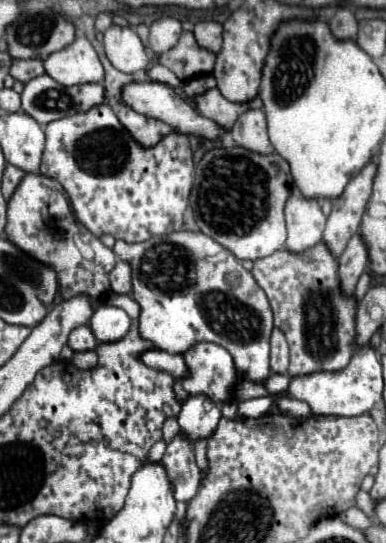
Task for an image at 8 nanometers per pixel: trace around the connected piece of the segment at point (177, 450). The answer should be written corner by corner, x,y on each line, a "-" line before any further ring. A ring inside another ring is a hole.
177,434
169,444
163,456
163,466
175,486
175,500
189,502
201,482
201,470
195,464
195,454
189,438
185,434

